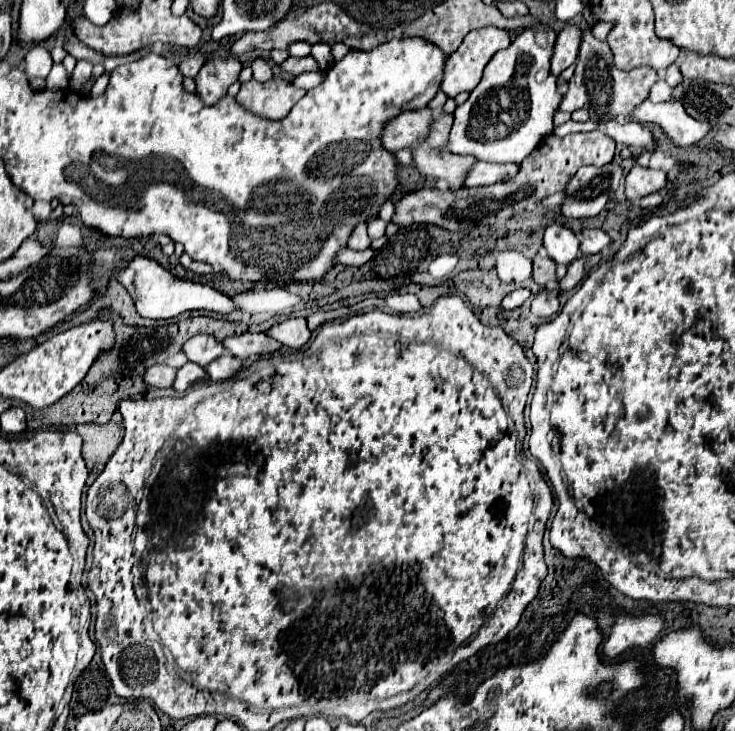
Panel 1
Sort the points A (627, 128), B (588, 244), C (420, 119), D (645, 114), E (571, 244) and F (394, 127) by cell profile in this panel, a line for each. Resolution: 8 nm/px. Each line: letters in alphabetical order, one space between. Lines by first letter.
A
B
C F
D
E

